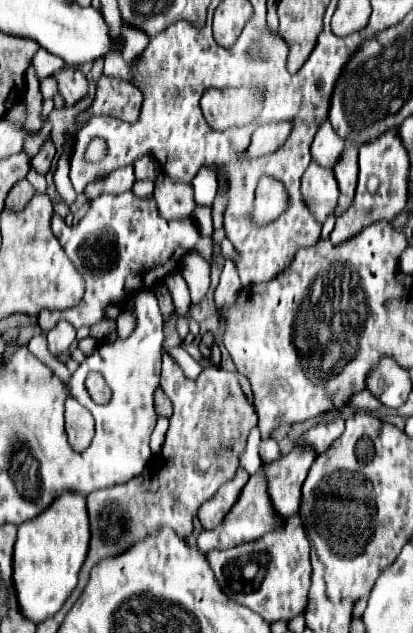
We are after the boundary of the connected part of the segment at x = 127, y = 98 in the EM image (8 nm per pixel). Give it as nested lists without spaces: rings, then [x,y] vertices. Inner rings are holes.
[[[103,74],[97,82],[97,92],[91,106],[81,114],[77,114],[75,118],[77,128],[83,128],[87,120],[95,114],[105,114],[125,122],[135,122],[139,118],[141,102],[143,96],[131,82]]]

